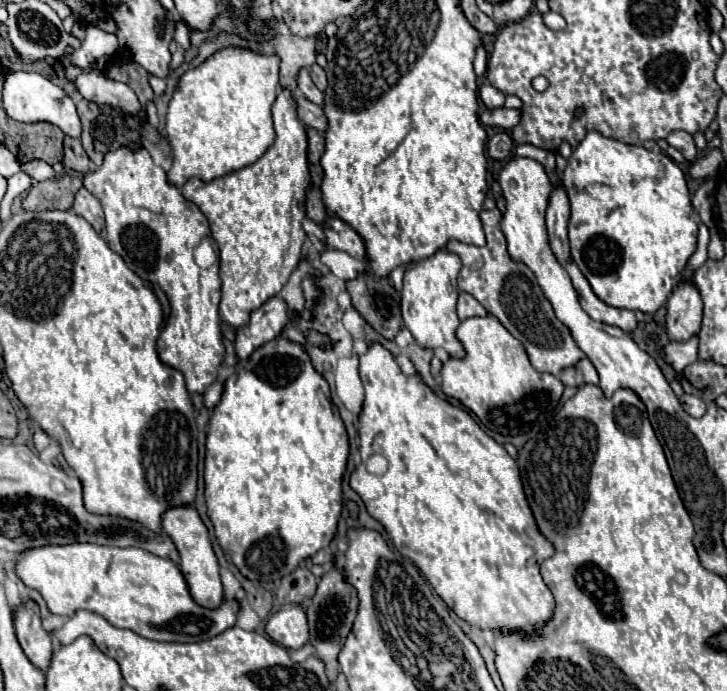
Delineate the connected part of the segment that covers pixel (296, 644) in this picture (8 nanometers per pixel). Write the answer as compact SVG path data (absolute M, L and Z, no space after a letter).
M282 606L276 610L268 624L266 634L280 646L288 650L296 650L308 640L308 622L306 612L300 606Z

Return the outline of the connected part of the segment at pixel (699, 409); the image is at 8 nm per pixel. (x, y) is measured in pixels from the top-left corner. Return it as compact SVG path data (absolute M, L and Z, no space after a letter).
M684 394L684 396L680 398L680 402L682 402L684 410L686 410L690 416L694 416L694 418L700 418L700 416L706 412L706 402L700 400L700 396Z

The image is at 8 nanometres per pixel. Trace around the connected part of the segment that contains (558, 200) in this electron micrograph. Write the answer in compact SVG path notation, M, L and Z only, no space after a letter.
M556 188L550 194L550 204L546 210L546 226L548 226L548 240L550 248L560 264L566 264L570 258L570 248L568 248L568 234L566 234L566 224L570 216L570 204L566 198L564 188Z

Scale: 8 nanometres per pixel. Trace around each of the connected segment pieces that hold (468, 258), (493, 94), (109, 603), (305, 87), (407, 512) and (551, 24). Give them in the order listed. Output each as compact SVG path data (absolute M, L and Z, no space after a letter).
M498 208L482 210L480 220L486 234L486 246L470 246L458 240L450 240L446 244L446 248L450 252L456 252L462 260L458 288L472 294L486 310L490 310L506 326L506 330L512 336L516 336L524 344L530 362L538 372L550 372L558 376L564 368L570 368L576 362L580 362L584 358L584 352L580 352L576 340L572 340L568 326L556 320L552 304L548 304L548 298L544 296L544 292L540 292L540 286L536 284L536 276L532 276L532 270L524 262L512 260L512 256L508 254L506 236L500 230L502 214L498 212Z
M482 84L482 88L480 88L480 98L482 98L482 102L488 106L488 108L500 108L500 106L504 106L504 94L498 90L498 88L494 88L492 84Z
M68 544L68 546L44 546L34 548L18 556L16 562L18 578L28 586L38 590L50 612L58 616L72 616L72 612L88 610L104 616L116 628L128 628L144 638L158 642L200 642L210 640L212 636L222 634L232 628L238 620L240 602L234 598L224 598L218 608L204 608L194 602L190 596L184 574L178 564L152 556L142 548L114 548L114 546L96 546L96 544Z
M300 70L300 78L298 78L298 88L302 90L302 94L310 100L310 102L314 102L314 104L318 104L318 106L324 106L324 94L314 86L314 82L310 80L310 74L308 74L308 70Z
M372 342L358 360L364 384L364 402L358 414L362 462L352 472L350 486L360 494L368 514L386 528L396 550L420 568L438 596L462 620L492 632L532 632L544 626L552 616L554 596L540 576L540 564L554 554L554 548L534 524L516 460L466 410L436 396L420 374L404 374L382 344Z
M546 12L546 14L544 14L544 24L546 24L550 30L562 30L562 28L566 26L564 18L562 18L560 14L556 14L556 12Z

